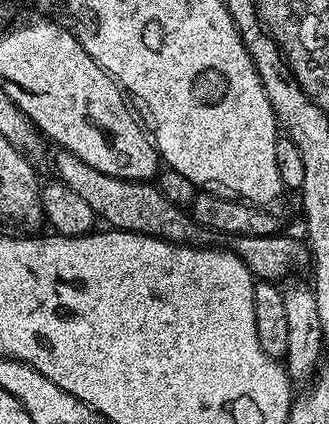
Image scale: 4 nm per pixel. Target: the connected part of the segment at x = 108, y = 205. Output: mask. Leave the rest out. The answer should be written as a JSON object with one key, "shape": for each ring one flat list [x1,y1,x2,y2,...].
{"shape":[[58,148,56,150,57,154,53,157,53,169,55,172,56,180,63,182,63,184,68,187,71,191,75,191,75,195,80,195,85,202,91,206,91,211,101,220,101,217,106,222,104,223,106,226,122,229,123,231,127,231,128,233,142,233,143,235,147,235,148,237,158,237,160,241,173,241,177,245,195,245,198,247,205,247,210,244,209,241,211,239,214,240,215,234,211,229,204,229,199,222,193,220,192,216,188,212,185,213,180,209,179,206,176,205,175,202,172,201,169,197,164,197,163,194,160,193,159,190,156,189,156,184,147,182,147,181,128,181,127,179,119,179,115,175,103,175,103,171,95,171,95,167,87,167,87,163,83,163,83,159,79,159,79,155,71,155,71,151,67,151,66,149]]}

